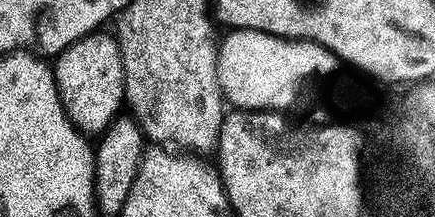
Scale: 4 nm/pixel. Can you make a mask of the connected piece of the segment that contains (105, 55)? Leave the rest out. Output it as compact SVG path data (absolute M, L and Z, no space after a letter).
M105 31L88 33L86 37L79 38L64 51L56 54L51 68L59 91L59 99L73 126L86 135L104 133L125 105L123 59L116 36L109 34L108 37Z

